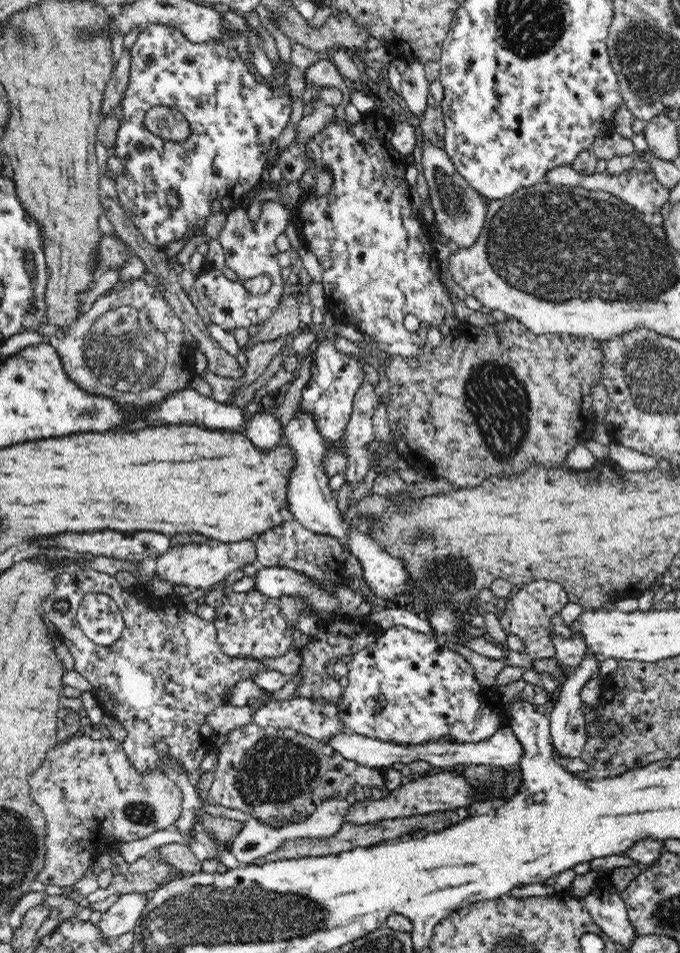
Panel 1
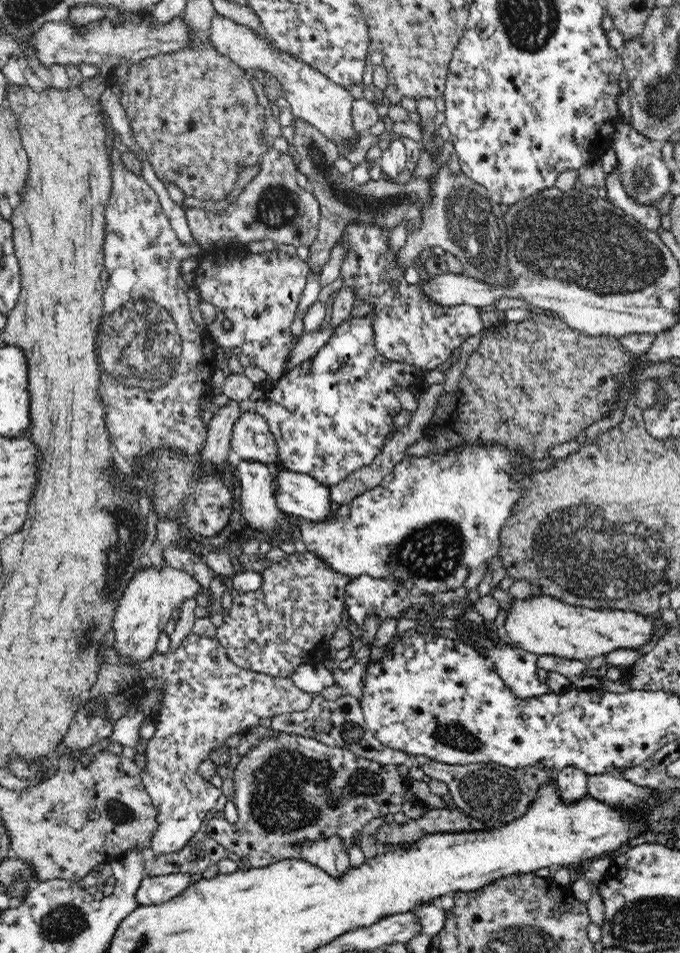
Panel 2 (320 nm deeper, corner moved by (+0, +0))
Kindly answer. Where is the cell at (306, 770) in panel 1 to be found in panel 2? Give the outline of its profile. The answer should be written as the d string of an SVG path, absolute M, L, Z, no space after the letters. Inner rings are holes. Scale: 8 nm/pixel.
M281 733L258 742L242 757L230 776L236 789L231 801L236 805L239 817L233 824L236 830L228 830L228 840L222 840L220 844L248 861L253 868L266 868L282 860L304 860L300 853L302 845L330 837L340 837L350 852L352 848L360 848L361 830L374 818L404 812L408 818L417 819L428 812L412 793L411 780L404 778L396 765L382 765L361 758L346 748L332 747L304 736Z

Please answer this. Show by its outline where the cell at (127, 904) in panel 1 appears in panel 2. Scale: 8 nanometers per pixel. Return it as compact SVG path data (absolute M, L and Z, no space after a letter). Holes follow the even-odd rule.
M176 873L162 876L144 877L140 888L136 891L137 903L140 905L159 905L172 900L196 882L194 874Z

